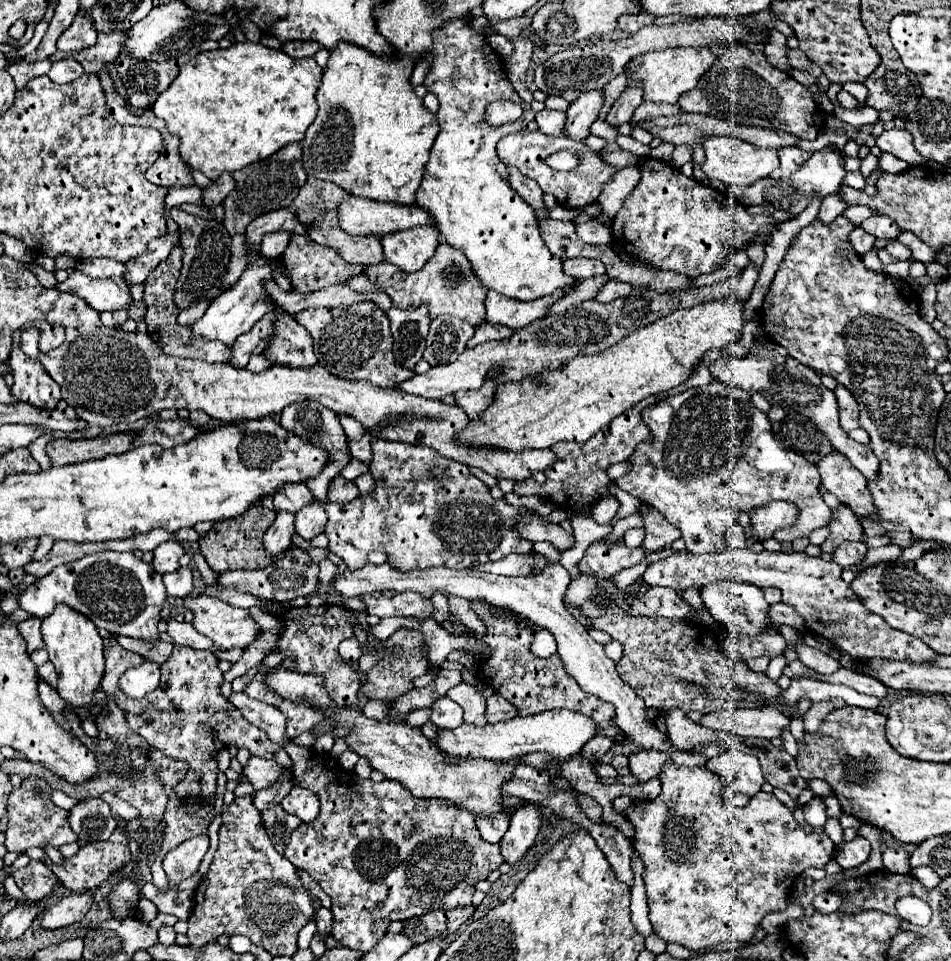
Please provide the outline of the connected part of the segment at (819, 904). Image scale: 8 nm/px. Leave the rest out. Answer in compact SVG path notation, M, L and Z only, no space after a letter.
M824 892L814 897L812 905L815 910L823 912L823 914L837 911L842 905L844 899L841 895L834 892Z

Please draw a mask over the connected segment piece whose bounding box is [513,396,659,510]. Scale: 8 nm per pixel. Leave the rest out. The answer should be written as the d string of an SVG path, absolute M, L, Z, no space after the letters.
M649 396L641 400L639 404L631 406L629 410L613 418L605 428L601 428L595 436L591 436L583 444L577 444L577 442L553 444L551 450L555 452L555 462L547 468L547 482L537 484L533 480L521 480L521 482L515 482L513 492L517 496L539 496L543 500L549 500L555 508L563 508L563 510L585 510L603 498L615 498L611 494L611 488L617 484L615 480L609 478L607 470L609 466L633 456L633 452L641 442L653 440L649 428L641 420L641 410L657 402L659 402L659 396Z

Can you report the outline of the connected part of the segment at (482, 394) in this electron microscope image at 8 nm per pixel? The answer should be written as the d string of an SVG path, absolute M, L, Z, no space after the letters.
M489 376L489 378L485 378L485 384L479 390L459 390L455 394L457 396L457 404L467 412L467 416L471 420L479 422L481 414L493 402L499 382L501 382L501 376Z

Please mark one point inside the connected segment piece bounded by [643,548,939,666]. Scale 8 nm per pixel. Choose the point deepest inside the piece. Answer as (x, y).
(813, 587)

